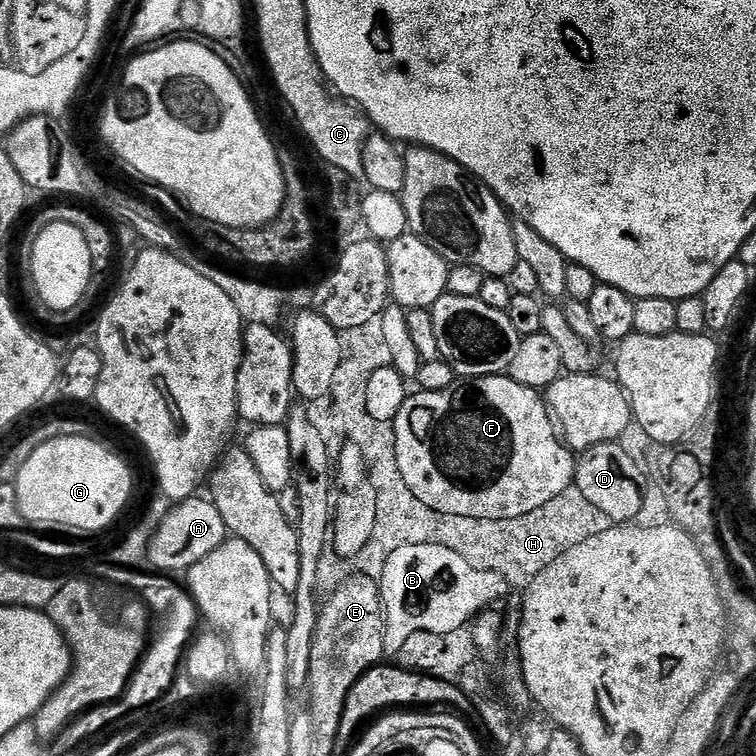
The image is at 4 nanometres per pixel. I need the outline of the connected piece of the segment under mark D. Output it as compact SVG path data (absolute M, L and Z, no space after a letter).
M619 442L599 444L579 453L574 486L582 490L582 498L587 498L599 515L601 512L608 519L605 521L613 525L631 524L641 519L640 511L644 508L644 492L640 489L643 476L645 469L622 450Z

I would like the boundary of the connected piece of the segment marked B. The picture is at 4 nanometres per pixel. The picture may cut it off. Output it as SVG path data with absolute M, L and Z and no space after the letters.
M414 544L397 549L379 583L385 618L384 655L395 658L411 635L434 632L446 636L468 626L481 612L511 595L512 585L496 571L478 570L448 546Z

